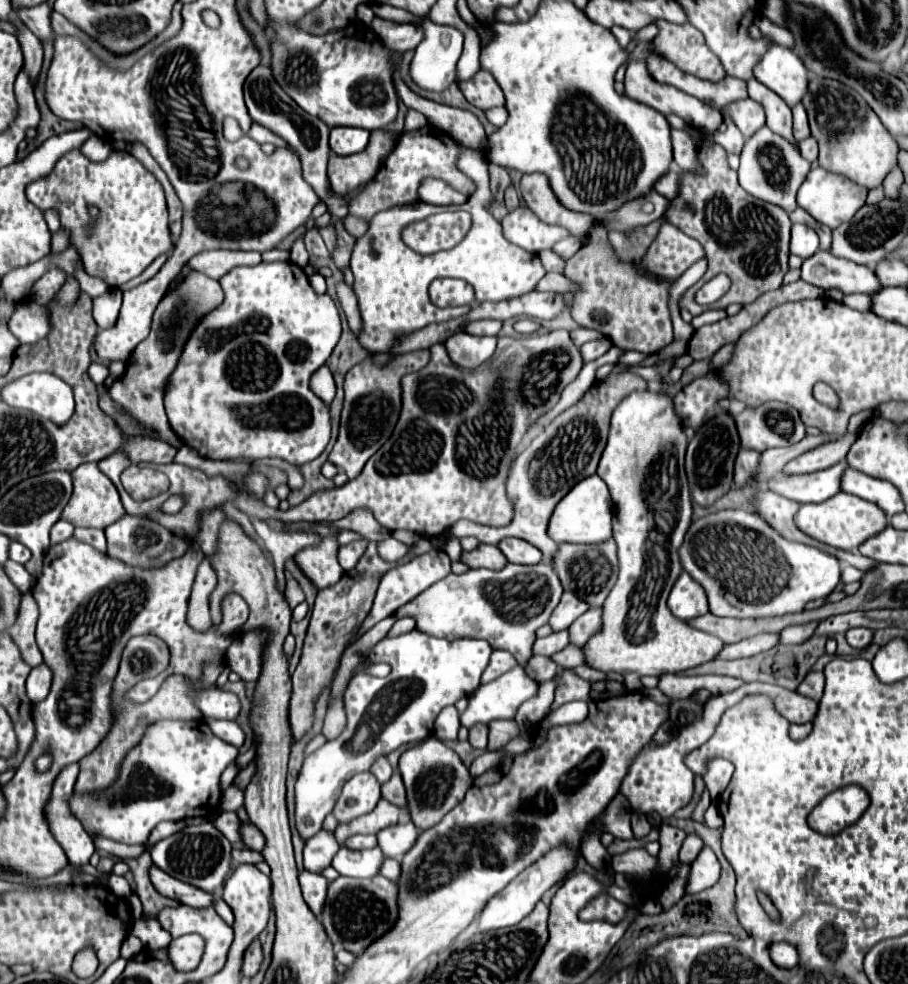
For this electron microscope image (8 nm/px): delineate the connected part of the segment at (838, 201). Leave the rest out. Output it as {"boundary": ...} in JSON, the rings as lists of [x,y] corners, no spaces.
{"boundary":[[[816,167],[808,173],[804,183],[800,185],[798,205],[806,209],[822,225],[836,229],[838,225],[850,221],[856,215],[856,211],[864,205],[866,195],[868,191],[864,191],[864,187],[856,187],[854,183],[848,183],[848,179],[840,179],[840,175],[828,175],[828,171],[824,171],[822,167]]]}

